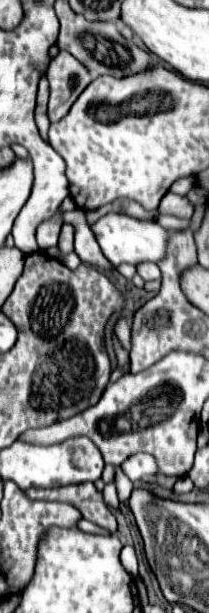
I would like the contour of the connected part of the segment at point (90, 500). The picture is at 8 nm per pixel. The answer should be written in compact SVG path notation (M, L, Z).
M91 482L85 484L75 484L75 486L63 486L63 488L29 488L25 490L31 500L59 500L73 504L81 510L83 518L103 526L111 532L117 530L117 520L107 508L103 494L97 492L97 488Z

